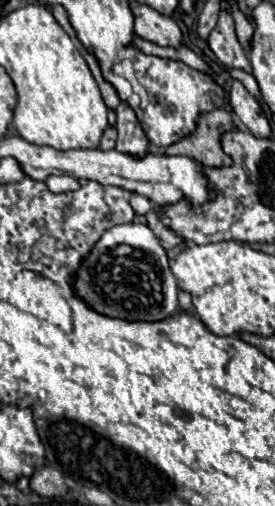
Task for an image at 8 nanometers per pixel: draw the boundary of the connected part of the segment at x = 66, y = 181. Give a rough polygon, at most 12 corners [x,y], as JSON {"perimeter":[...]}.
{"perimeter":[[48,178],[46,186],[54,194],[78,190],[76,178]]}

